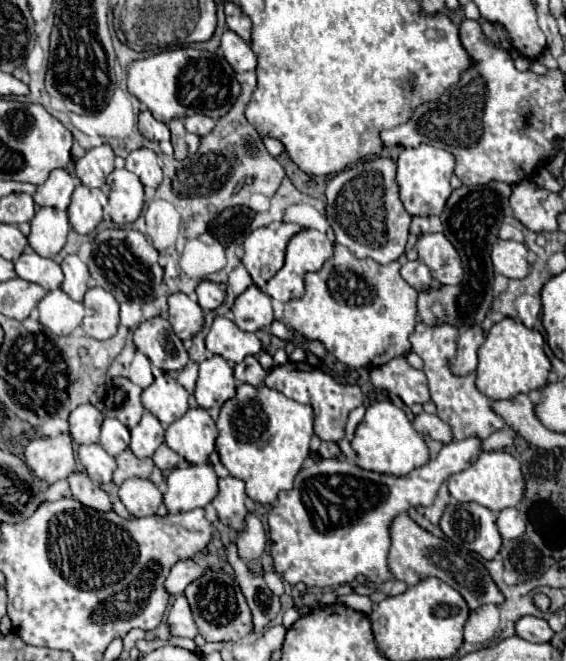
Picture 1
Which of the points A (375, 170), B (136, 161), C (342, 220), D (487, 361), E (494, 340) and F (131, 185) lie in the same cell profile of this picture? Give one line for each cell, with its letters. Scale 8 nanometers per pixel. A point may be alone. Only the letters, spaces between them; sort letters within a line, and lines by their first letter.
A C
B
D E
F

